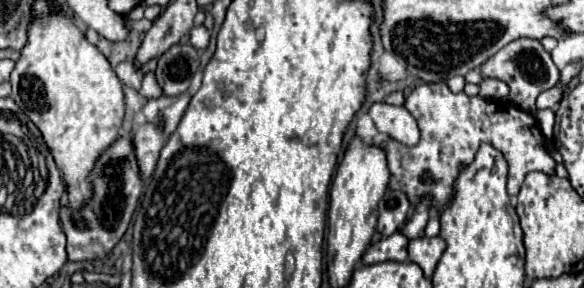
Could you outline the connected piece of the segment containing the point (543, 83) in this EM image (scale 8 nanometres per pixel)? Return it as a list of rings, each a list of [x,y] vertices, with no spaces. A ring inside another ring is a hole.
[[[520,38],[514,40],[512,44],[506,44],[492,60],[488,60],[488,64],[484,64],[482,68],[482,76],[488,78],[498,78],[498,80],[506,80],[508,88],[510,88],[510,102],[514,106],[518,106],[524,112],[536,112],[536,96],[544,90],[550,90],[556,82],[558,82],[558,68],[552,62],[550,54],[542,48],[542,44],[538,40],[532,38]]]

